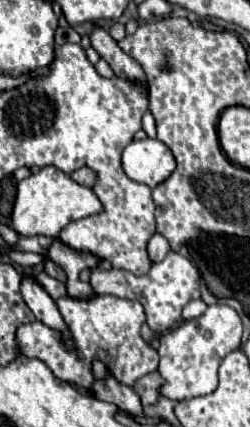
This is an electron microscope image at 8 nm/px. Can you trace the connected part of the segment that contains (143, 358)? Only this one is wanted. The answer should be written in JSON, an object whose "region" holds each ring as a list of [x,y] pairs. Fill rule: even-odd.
{"region":[[[66,295],[60,297],[56,305],[70,331],[74,347],[64,345],[60,331],[54,331],[44,323],[34,321],[20,325],[16,331],[18,355],[38,357],[52,369],[52,373],[58,379],[82,385],[86,389],[90,389],[94,383],[94,361],[102,361],[108,367],[108,371],[118,379],[118,383],[128,387],[134,387],[134,383],[140,377],[158,369],[158,351],[150,347],[140,335],[140,327],[146,321],[146,317],[144,307],[138,301],[120,299],[114,295],[92,295],[90,299],[74,299]]]}

